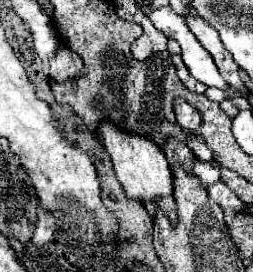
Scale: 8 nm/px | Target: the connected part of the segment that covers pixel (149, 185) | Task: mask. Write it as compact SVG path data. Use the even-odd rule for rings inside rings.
M109 123L101 125L101 139L103 139L105 151L109 153L113 161L115 175L119 183L123 185L127 197L141 205L151 203L155 209L161 209L165 215L169 215L171 225L177 225L177 205L173 199L173 177L171 177L171 169L165 159L165 153L153 141L119 131L117 127Z

